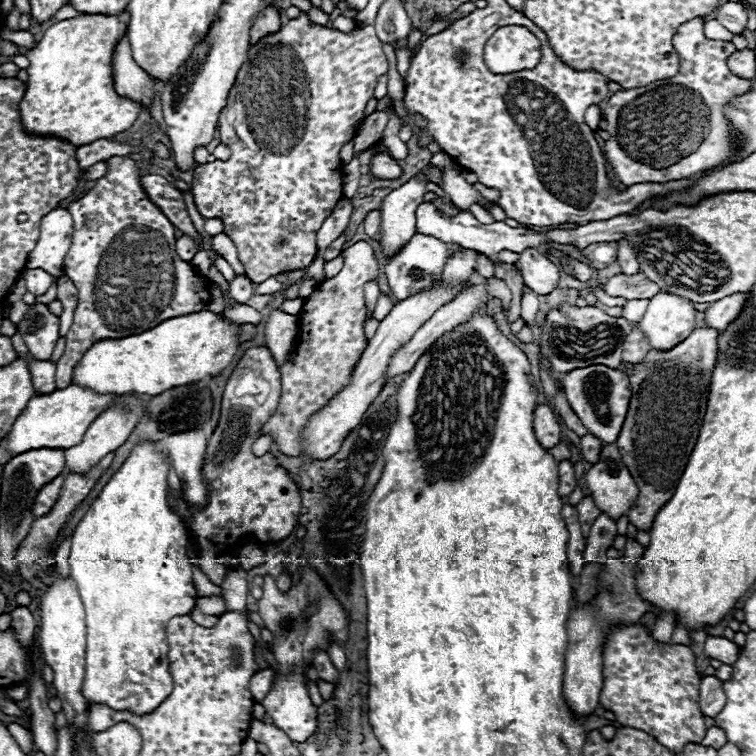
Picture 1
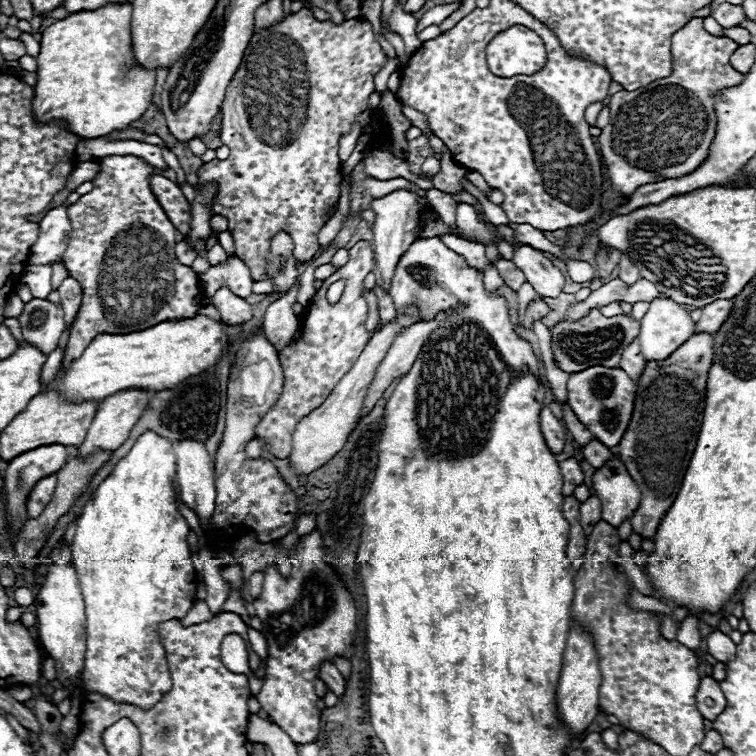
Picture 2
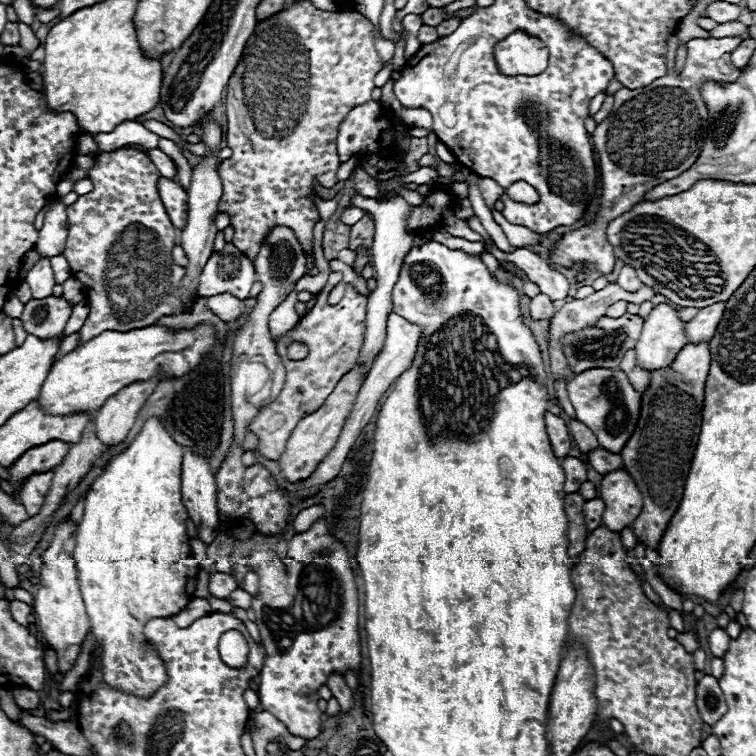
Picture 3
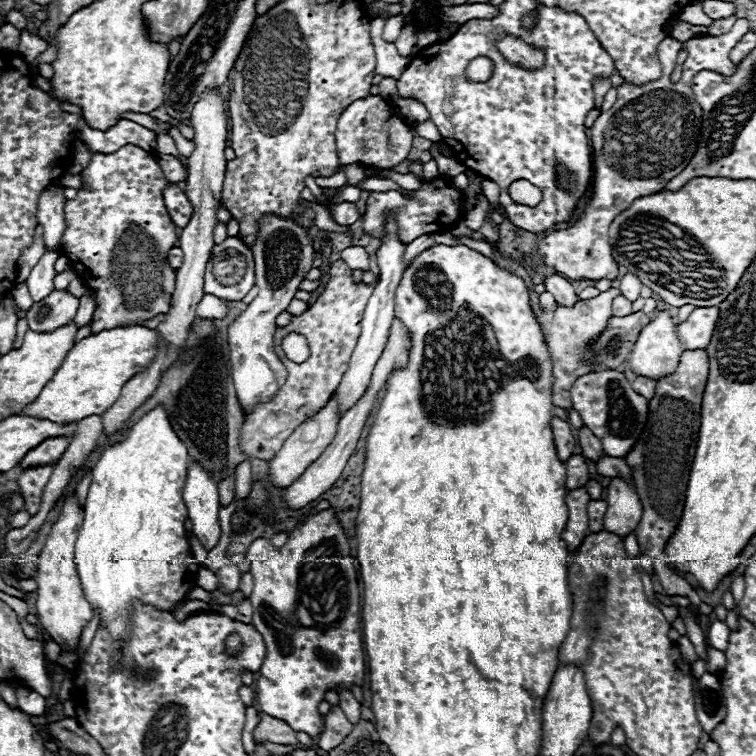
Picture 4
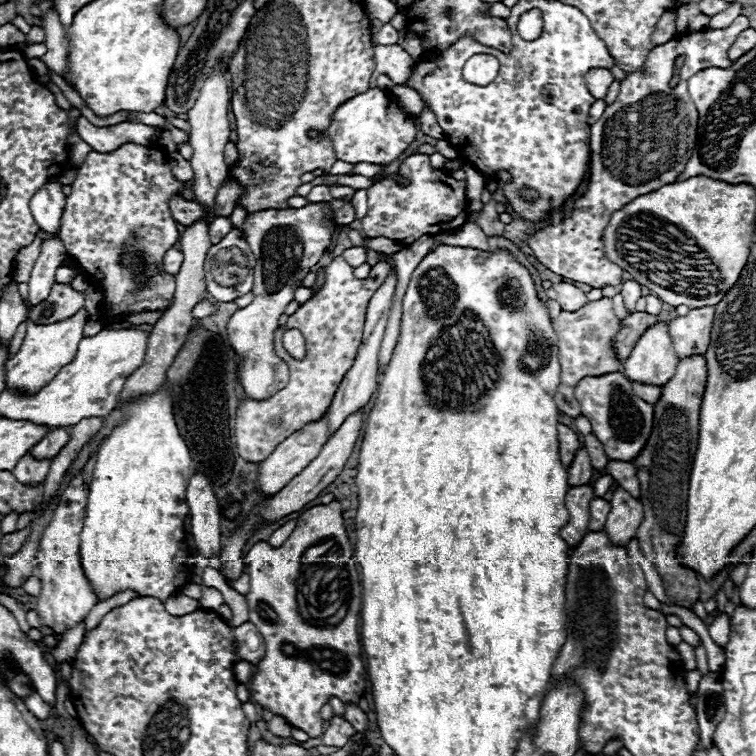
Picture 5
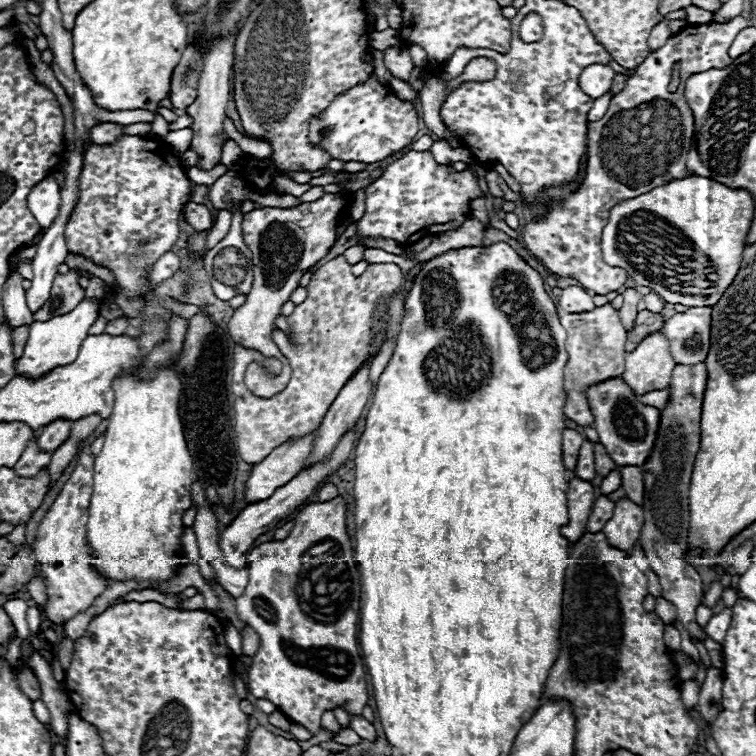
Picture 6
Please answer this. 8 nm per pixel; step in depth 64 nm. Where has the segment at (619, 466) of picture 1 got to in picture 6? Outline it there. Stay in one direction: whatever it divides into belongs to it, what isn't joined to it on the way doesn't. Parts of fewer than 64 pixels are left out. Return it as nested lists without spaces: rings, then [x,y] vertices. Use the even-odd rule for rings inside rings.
[[[620,498],[614,504],[616,504],[614,514],[602,532],[606,534],[612,548],[620,552],[630,552],[640,538],[640,528],[644,524],[644,510],[638,504],[632,504],[632,500],[628,498]]]

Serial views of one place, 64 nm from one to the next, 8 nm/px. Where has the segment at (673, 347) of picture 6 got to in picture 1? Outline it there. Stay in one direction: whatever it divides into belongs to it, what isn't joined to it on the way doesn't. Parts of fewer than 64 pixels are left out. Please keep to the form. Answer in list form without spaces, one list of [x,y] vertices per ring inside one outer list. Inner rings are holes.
[[[736,292],[732,296],[726,296],[718,302],[714,302],[704,314],[706,314],[706,324],[708,328],[716,328],[716,330],[724,330],[728,328],[728,324],[732,324],[732,320],[736,320],[736,316],[740,316],[740,308],[744,308],[748,300],[748,294],[744,292]]]

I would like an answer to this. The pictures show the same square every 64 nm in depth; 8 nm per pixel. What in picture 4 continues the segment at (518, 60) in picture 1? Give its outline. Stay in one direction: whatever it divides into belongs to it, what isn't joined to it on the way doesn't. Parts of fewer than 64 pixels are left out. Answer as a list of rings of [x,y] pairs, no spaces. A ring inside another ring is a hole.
[[[507,35],[504,40],[497,42],[496,46],[507,61],[518,64],[522,68],[536,70],[544,66],[545,51],[526,44],[522,38]]]

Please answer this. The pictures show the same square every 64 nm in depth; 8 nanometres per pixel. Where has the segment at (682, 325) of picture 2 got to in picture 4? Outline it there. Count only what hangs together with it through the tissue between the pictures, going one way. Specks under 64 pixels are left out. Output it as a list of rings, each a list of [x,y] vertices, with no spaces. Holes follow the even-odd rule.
[[[660,310],[640,332],[630,352],[630,366],[636,374],[658,380],[676,370],[680,354],[676,322],[668,310]]]

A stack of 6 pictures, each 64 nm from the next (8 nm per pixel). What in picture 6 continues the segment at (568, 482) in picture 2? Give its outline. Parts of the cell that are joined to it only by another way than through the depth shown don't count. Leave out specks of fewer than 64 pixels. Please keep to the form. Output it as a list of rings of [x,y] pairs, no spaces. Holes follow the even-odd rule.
[[[586,440],[578,452],[578,462],[574,468],[574,476],[580,476],[580,480],[592,480],[596,474],[594,470],[594,452],[592,444]]]

